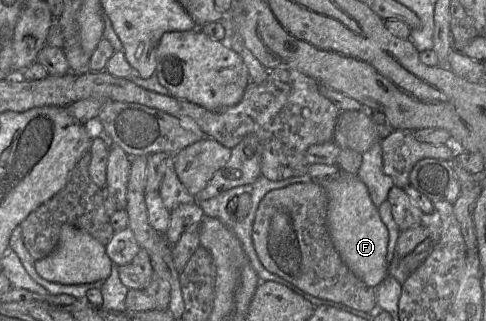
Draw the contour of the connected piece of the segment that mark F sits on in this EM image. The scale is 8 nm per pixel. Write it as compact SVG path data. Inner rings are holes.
M341 170L337 178L321 186L328 197L327 225L337 252L356 277L369 287L377 287L388 275L388 230L371 200L367 186L357 174Z

